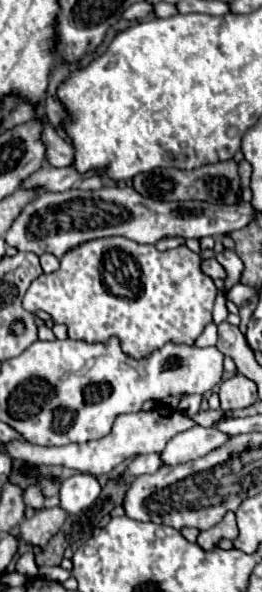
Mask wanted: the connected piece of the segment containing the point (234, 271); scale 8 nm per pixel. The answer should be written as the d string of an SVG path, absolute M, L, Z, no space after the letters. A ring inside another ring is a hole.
M229 249L217 253L217 261L219 261L219 263L225 267L225 271L227 271L225 291L229 291L229 289L239 281L241 273L243 273L243 261L239 259L239 255L237 255L235 251L229 251Z

